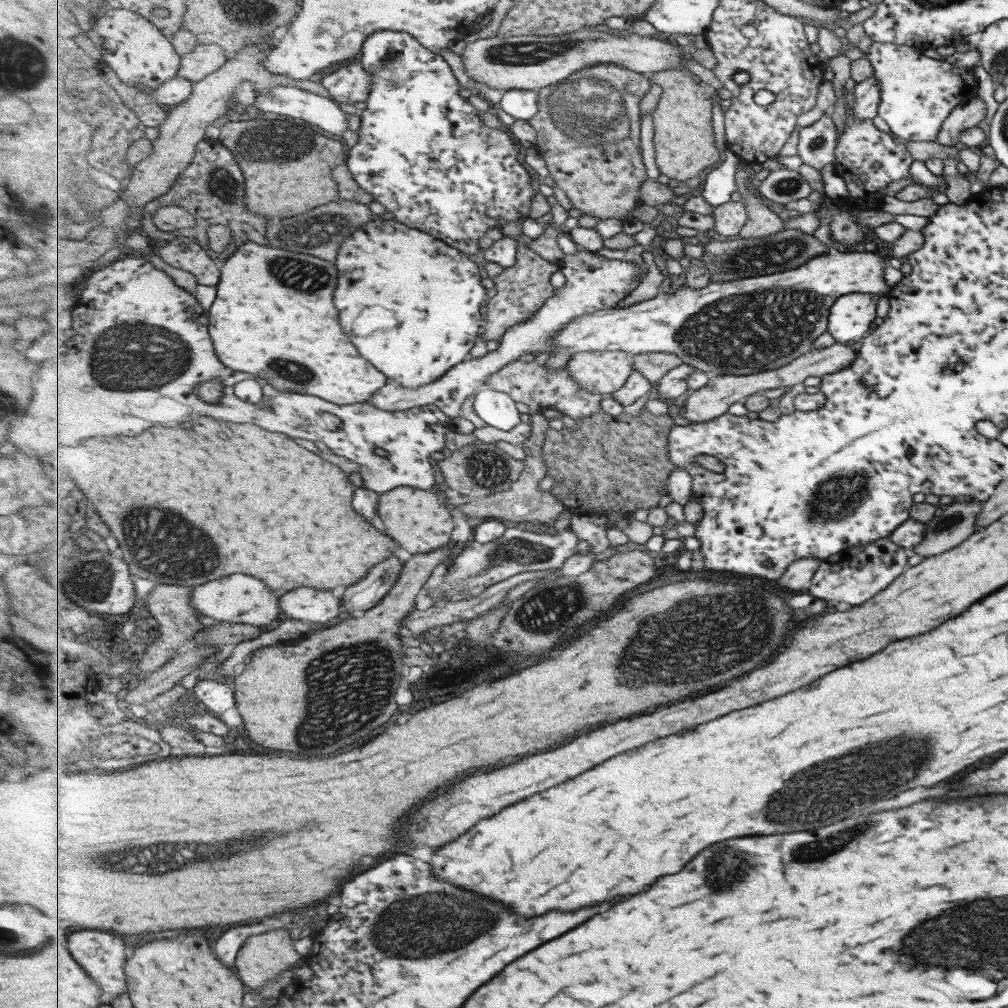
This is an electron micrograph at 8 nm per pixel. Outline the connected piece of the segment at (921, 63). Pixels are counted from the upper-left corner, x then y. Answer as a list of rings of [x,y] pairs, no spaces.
[[[871,42],[864,59],[873,68],[872,77],[879,86],[876,115],[887,124],[889,133],[902,142],[933,142],[941,123],[959,104],[963,94],[975,94],[971,67],[955,67],[943,60],[927,58],[919,47]]]

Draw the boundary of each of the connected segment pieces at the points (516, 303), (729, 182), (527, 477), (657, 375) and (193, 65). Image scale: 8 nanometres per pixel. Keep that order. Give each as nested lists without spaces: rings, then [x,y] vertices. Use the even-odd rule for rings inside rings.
[[[521,218],[517,222],[507,222],[500,229],[504,236],[515,238],[519,242],[519,253],[517,253],[517,262],[511,268],[504,269],[501,274],[493,278],[496,294],[488,298],[486,302],[485,330],[482,334],[485,342],[491,340],[501,342],[507,329],[533,317],[547,303],[547,299],[551,299],[551,296],[555,295],[556,288],[551,279],[553,273],[560,270],[561,265],[545,260],[537,251],[529,247],[529,239],[524,236],[523,232],[523,221],[525,218]]]
[[[727,145],[723,160],[704,175],[702,197],[716,209],[731,200],[731,196],[740,190],[737,185],[737,170],[741,159]]]
[[[530,414],[530,436],[526,438],[520,447],[526,452],[524,460],[526,468],[523,470],[521,479],[515,482],[509,490],[493,494],[488,497],[471,499],[469,503],[459,505],[457,508],[468,518],[477,517],[481,520],[498,519],[509,525],[516,523],[543,524],[543,527],[550,528],[553,522],[559,518],[559,513],[565,510],[565,505],[560,498],[553,493],[553,489],[541,490],[541,480],[547,475],[547,463],[542,451],[545,447],[545,432],[548,432],[549,420],[540,414]]]
[[[667,352],[638,354],[633,359],[634,370],[639,370],[653,385],[657,385],[669,371],[684,363],[677,354]]]
[[[199,44],[191,53],[181,56],[182,66],[177,76],[193,83],[207,78],[209,74],[223,68],[227,62],[223,48],[217,44]]]

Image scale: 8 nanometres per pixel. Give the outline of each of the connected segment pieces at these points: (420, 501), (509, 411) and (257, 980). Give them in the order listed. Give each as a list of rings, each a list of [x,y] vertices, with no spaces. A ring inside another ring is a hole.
[[[404,486],[385,492],[381,494],[379,514],[389,528],[389,536],[393,536],[412,556],[435,552],[453,540],[455,522],[451,510],[437,500],[435,489],[417,490],[412,486]]]
[[[484,387],[475,395],[473,408],[475,413],[490,427],[499,430],[513,430],[517,424],[521,423],[521,412],[517,410],[517,402],[505,392]]]
[[[279,928],[279,930],[273,930],[273,932],[251,936],[247,940],[245,948],[241,948],[241,951],[239,951],[236,969],[239,976],[243,977],[243,982],[247,984],[249,990],[258,992],[265,987],[265,983],[277,979],[279,975],[285,974],[287,969],[301,963],[301,958],[304,958],[304,956],[295,952],[295,940],[293,940],[290,930]]]

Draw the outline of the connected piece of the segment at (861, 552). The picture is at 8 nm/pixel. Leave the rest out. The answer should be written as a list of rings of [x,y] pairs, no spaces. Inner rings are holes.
[[[889,536],[873,540],[865,546],[847,548],[819,564],[815,569],[809,594],[825,602],[843,602],[849,606],[857,606],[883,590],[891,580],[895,580],[895,576],[906,569],[907,557],[907,550],[889,540]]]

